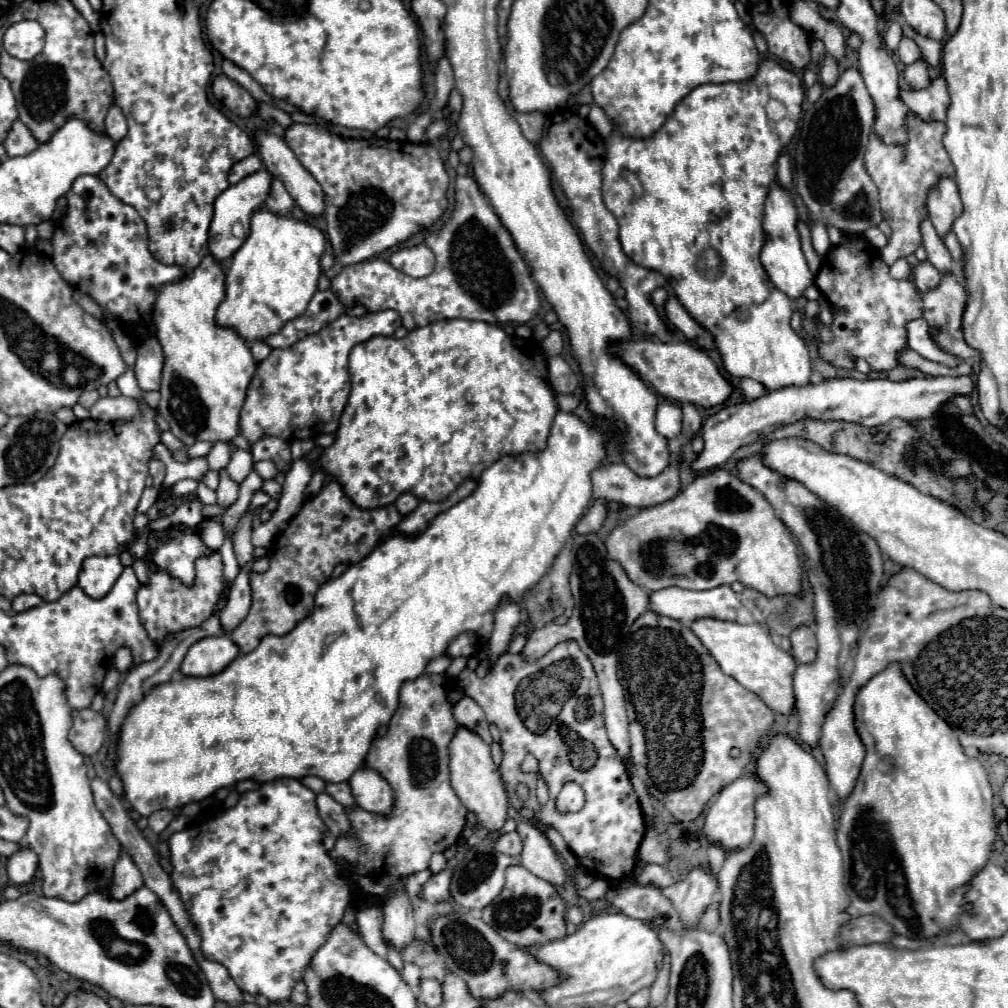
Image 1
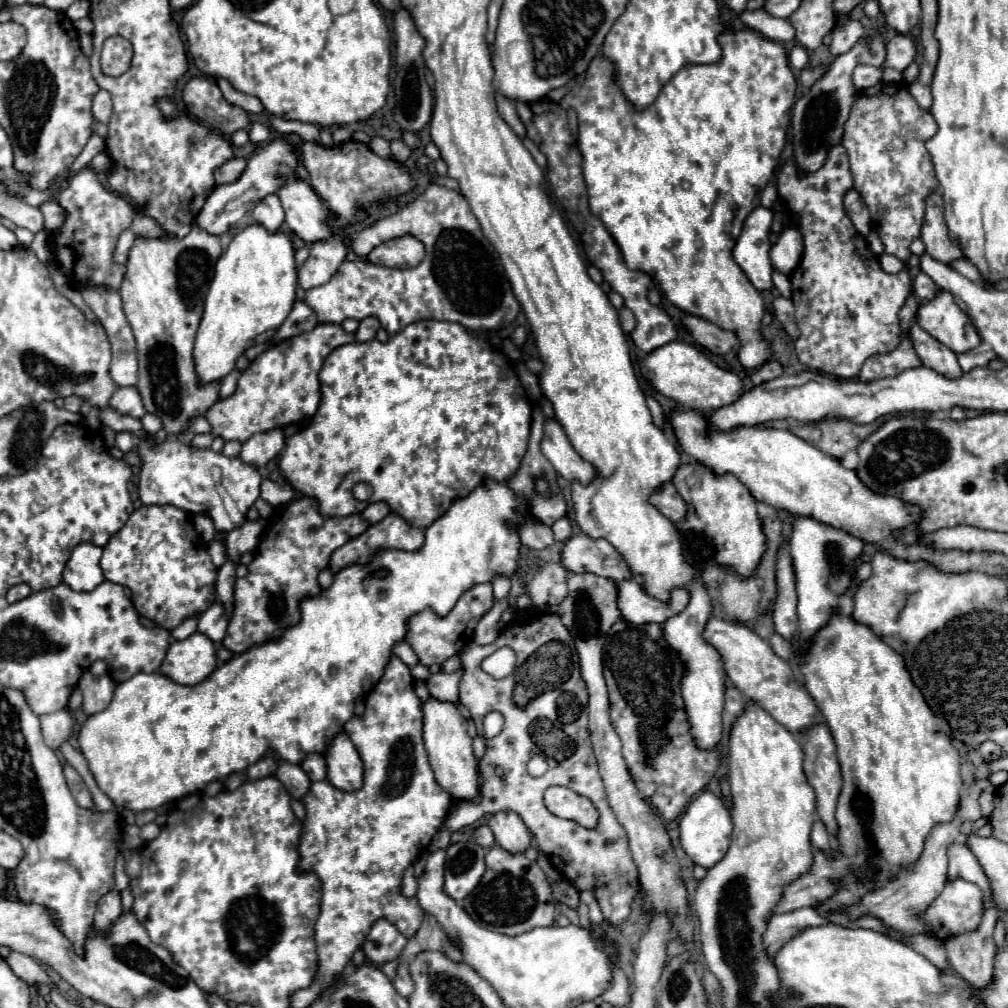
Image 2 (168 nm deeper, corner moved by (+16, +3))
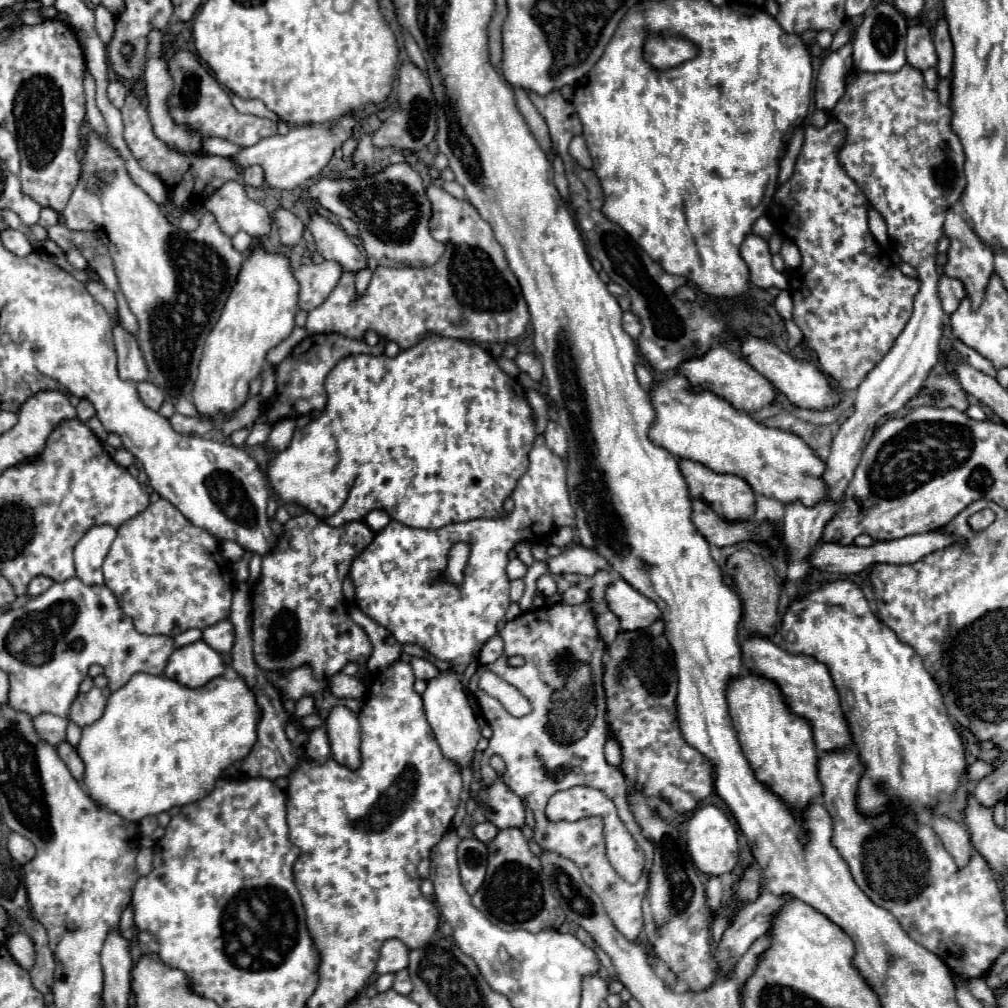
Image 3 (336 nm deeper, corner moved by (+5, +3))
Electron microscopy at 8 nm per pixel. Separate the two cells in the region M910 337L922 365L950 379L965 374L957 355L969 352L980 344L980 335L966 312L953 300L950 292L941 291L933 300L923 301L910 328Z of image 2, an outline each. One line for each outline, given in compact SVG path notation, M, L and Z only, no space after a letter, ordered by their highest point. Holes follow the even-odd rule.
M941 291L933 300L923 301L915 321L956 355L970 353L980 344L976 326L956 304L950 292Z
M917 321L912 323L910 337L913 340L915 352L920 357L924 367L931 368L934 372L950 379L956 379L956 377L965 374L953 350L923 330Z

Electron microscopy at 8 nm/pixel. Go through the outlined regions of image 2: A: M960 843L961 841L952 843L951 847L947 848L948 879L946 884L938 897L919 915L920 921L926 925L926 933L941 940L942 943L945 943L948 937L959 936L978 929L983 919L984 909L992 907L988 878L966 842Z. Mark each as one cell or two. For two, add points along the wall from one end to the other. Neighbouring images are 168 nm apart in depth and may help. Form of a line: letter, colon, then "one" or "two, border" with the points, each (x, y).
A: two, border (948, 879), (962, 878), (973, 882), (982, 892), (982, 906), (984, 908)

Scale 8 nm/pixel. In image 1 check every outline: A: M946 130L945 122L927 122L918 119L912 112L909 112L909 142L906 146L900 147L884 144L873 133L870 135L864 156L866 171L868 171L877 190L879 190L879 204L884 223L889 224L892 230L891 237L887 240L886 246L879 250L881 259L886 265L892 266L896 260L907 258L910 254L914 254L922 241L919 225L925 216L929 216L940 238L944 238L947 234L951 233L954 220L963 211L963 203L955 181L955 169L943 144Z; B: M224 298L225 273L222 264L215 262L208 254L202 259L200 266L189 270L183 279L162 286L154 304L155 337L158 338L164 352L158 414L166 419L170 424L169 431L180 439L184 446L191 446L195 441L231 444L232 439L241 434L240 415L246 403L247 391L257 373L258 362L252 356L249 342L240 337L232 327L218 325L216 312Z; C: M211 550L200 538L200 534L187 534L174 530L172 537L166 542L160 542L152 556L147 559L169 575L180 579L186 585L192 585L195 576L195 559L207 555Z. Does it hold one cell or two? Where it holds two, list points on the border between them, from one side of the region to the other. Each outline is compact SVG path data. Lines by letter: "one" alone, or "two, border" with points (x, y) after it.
A: two, border (954, 178), (943, 175), (927, 191), (925, 201), (927, 215)
B: one
C: one

